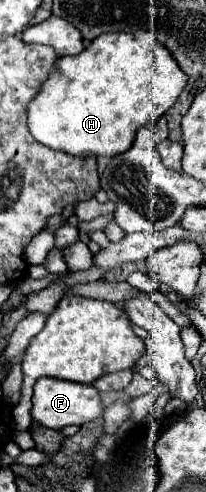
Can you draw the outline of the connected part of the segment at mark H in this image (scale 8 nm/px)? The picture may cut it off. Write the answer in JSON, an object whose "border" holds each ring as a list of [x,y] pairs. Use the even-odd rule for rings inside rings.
{"border":[[[139,30],[135,34],[113,32],[97,36],[83,52],[57,60],[45,82],[27,106],[29,132],[35,140],[73,156],[117,156],[131,148],[139,128],[153,124],[177,102],[177,96],[187,84],[187,76],[151,32]]]}

